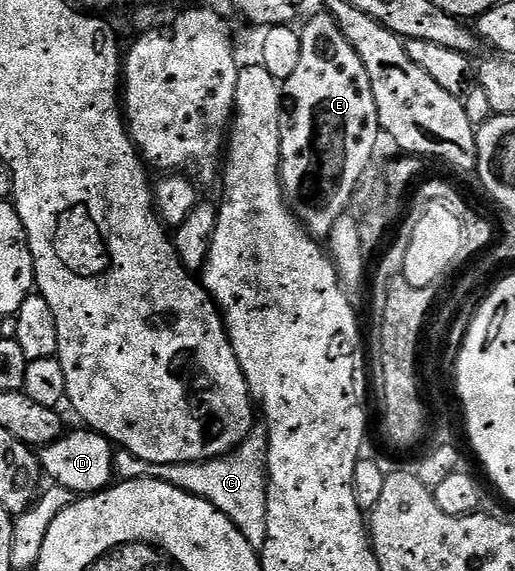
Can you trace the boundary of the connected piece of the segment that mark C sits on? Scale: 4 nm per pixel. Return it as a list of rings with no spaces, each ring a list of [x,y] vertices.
[[[254,431],[234,452],[214,461],[197,461],[187,465],[153,465],[134,453],[122,451],[115,456],[114,472],[124,481],[136,481],[139,477],[163,481],[212,503],[212,507],[216,507],[241,531],[253,549],[261,551],[266,542],[267,446],[267,434]]]

